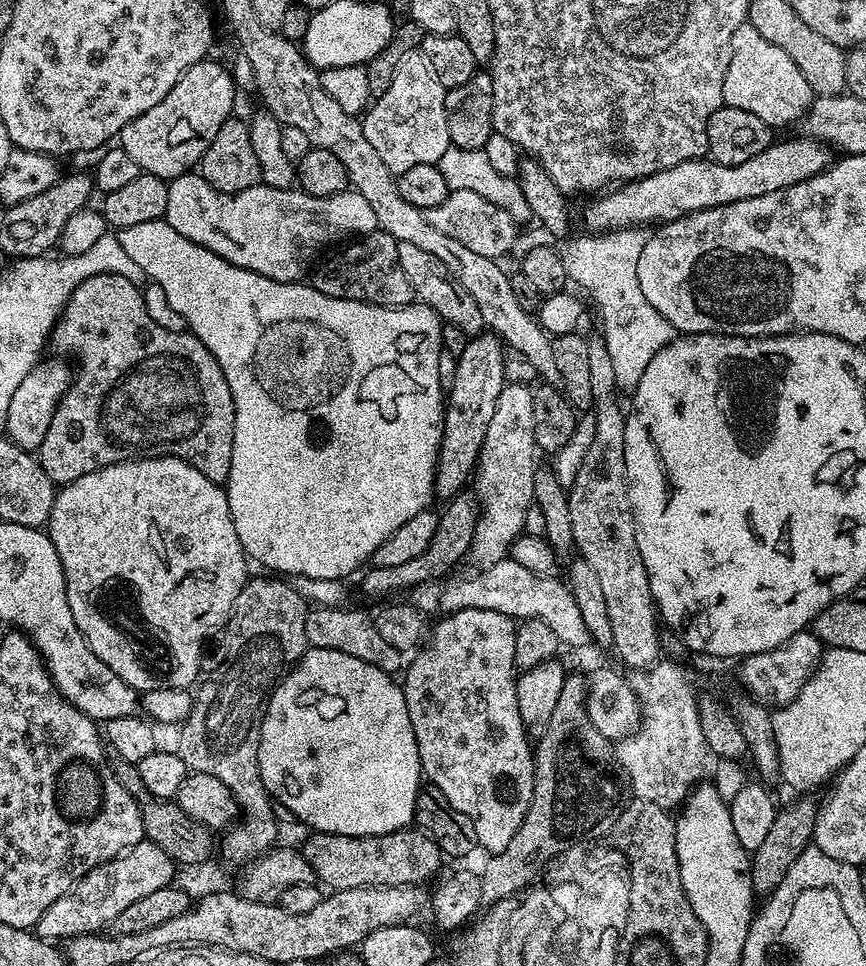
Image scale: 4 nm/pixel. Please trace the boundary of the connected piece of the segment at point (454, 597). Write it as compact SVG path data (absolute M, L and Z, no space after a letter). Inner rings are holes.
M505 558L493 564L481 567L480 572L468 572L465 576L453 575L443 582L433 582L430 584L419 584L417 588L411 589L410 600L415 604L419 612L431 614L440 611L440 614L457 612L463 608L485 608L486 610L498 610L502 614L512 617L519 622L521 620L541 620L558 634L561 645L567 648L580 648L585 643L589 643L590 637L586 630L586 622L582 622L582 614L578 612L578 602L574 602L572 589L568 587L563 579L556 576L539 576L533 574L531 570L525 570L523 566L518 566L510 558Z

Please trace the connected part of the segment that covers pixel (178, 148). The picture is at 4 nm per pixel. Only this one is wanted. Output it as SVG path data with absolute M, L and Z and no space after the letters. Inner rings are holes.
M205 58L190 66L190 70L186 70L182 78L174 82L170 94L166 94L158 106L150 106L146 114L138 114L138 118L134 118L120 132L118 146L130 154L133 162L138 162L141 172L149 172L169 182L176 176L191 173L199 165L202 154L206 154L206 146L214 142L214 134L218 134L222 122L233 115L232 107L235 106L238 95L236 81L227 67L223 68L218 61L212 59Z

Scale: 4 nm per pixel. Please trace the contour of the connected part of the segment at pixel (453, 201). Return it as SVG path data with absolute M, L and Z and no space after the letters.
M458 188L449 191L446 202L427 209L424 217L426 222L430 222L430 226L434 226L440 233L454 238L454 242L462 242L462 246L474 250L474 254L482 254L482 258L491 260L504 258L500 256L506 255L516 240L518 222L514 218L510 218L510 214L506 214L506 210L494 206L494 202L486 202L486 198L482 198L482 194L474 194L474 190Z

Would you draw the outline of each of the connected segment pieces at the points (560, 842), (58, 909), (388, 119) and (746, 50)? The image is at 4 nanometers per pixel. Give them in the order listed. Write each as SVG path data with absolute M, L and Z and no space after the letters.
M565 675L562 694L554 706L554 714L550 714L550 722L546 722L546 730L535 741L534 759L536 761L536 777L532 801L528 807L526 818L522 818L522 826L518 826L518 834L510 838L506 850L493 852L487 857L484 869L479 869L478 875L482 882L482 898L485 905L491 906L499 900L515 896L537 883L540 871L552 859L563 857L565 850L576 844L596 842L607 837L612 832L614 822L624 812L626 803L626 780L622 769L616 761L616 750L613 741L598 734L594 722L590 722L586 710L588 686L583 675Z
M145 838L114 859L91 868L73 888L58 898L58 902L45 910L34 931L37 936L53 942L66 942L74 936L100 932L103 924L104 927L111 925L112 920L118 918L126 906L138 902L138 898L146 898L146 894L154 894L154 890L169 887L176 871L174 861L157 844Z
M415 48L402 57L402 62L398 62L394 82L390 82L386 94L375 97L363 113L366 138L382 162L390 166L392 173L399 174L423 164L439 165L442 154L446 154L452 143L446 126L445 91L442 82L434 78L434 70L430 70L426 54Z
M747 22L738 26L738 30L734 30L730 66L726 66L726 82L722 82L722 94L727 107L746 110L746 114L754 114L754 118L762 118L762 122L766 122L773 130L784 128L795 120L796 123L803 121L814 99L810 82L802 78L802 70L794 66L793 60L779 46L774 46L774 42L766 42L766 38L762 38L762 34L758 34L758 30L754 30L754 26Z

